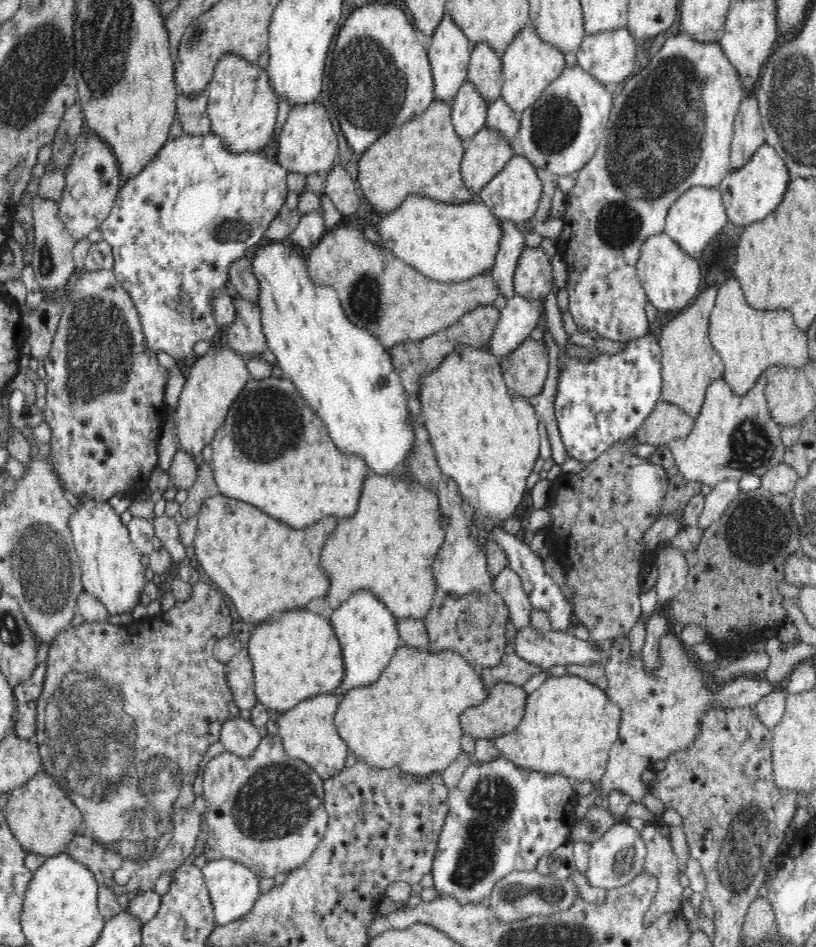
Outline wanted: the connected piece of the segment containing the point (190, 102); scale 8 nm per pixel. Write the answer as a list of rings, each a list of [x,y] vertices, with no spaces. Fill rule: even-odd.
[[[206,89],[196,96],[186,96],[181,93],[177,96],[178,118],[185,133],[204,135],[211,132],[210,119],[206,112],[207,100]]]

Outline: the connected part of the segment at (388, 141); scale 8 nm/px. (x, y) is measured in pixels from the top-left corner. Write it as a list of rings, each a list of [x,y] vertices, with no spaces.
[[[435,98],[418,118],[400,128],[392,128],[360,154],[358,189],[380,213],[394,212],[410,194],[448,204],[469,202],[473,192],[464,184],[461,175],[463,144],[451,121],[451,106]]]

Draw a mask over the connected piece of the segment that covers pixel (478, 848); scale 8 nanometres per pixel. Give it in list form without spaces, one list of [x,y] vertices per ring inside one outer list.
[[[498,755],[488,762],[475,761],[448,793],[446,815],[431,866],[432,880],[439,896],[451,896],[462,904],[481,903],[491,896],[496,882],[514,870],[536,869],[540,858],[559,846],[571,843],[571,829],[576,824],[574,780],[557,773],[548,775],[526,771]]]

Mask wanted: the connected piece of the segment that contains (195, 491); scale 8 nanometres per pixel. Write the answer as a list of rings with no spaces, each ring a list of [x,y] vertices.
[[[203,462],[196,476],[196,483],[188,489],[188,499],[180,504],[178,519],[187,520],[190,517],[197,516],[202,504],[211,497],[219,494],[214,480],[211,463]]]

